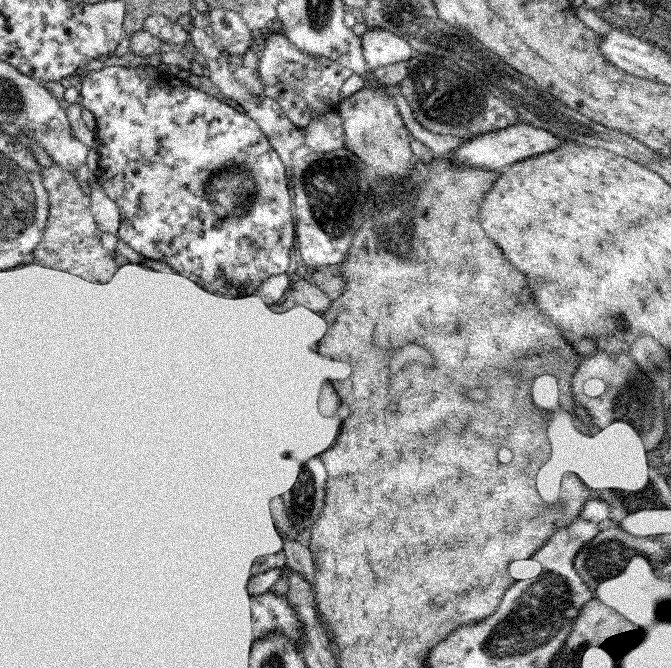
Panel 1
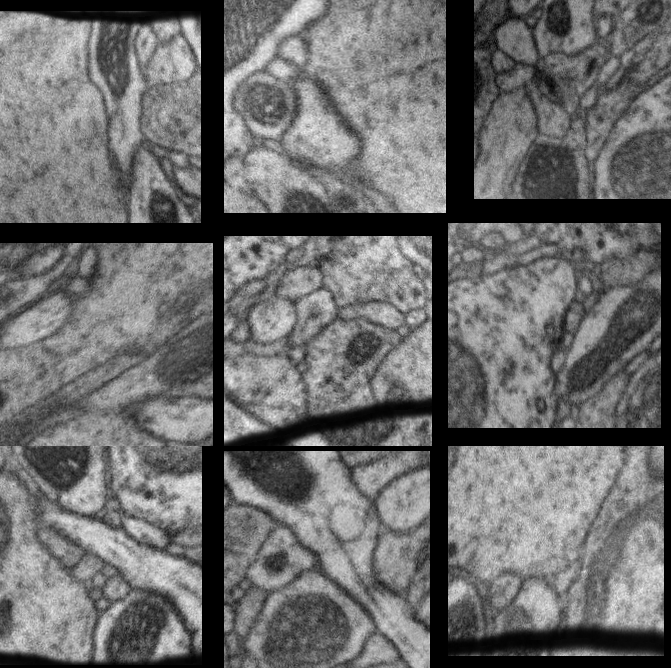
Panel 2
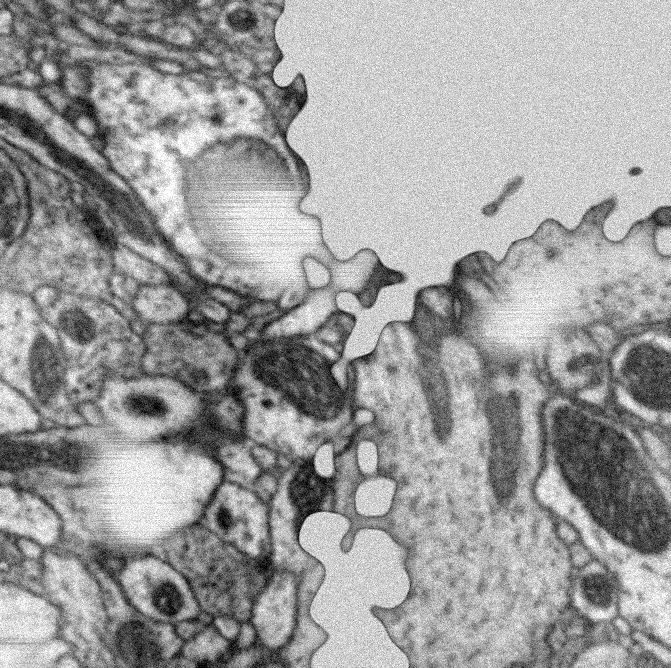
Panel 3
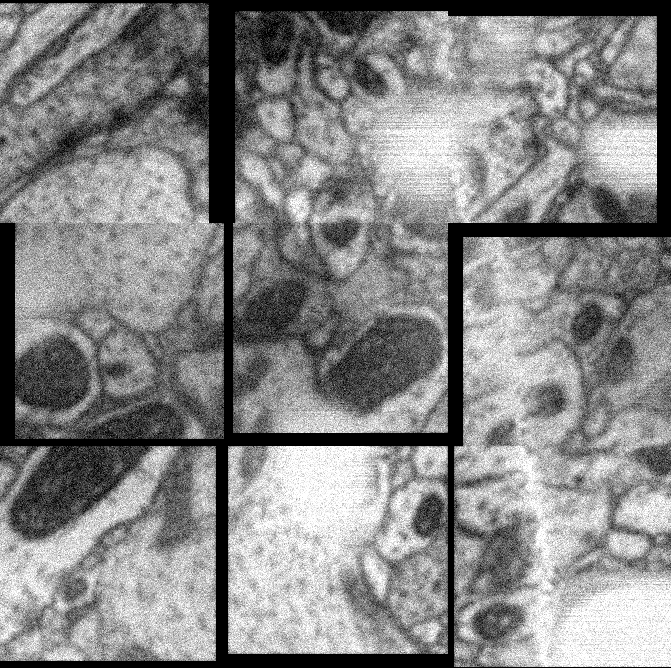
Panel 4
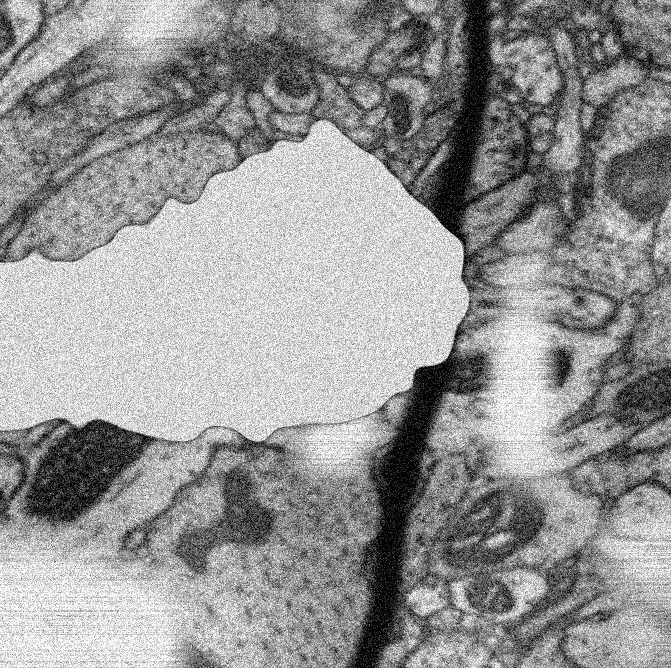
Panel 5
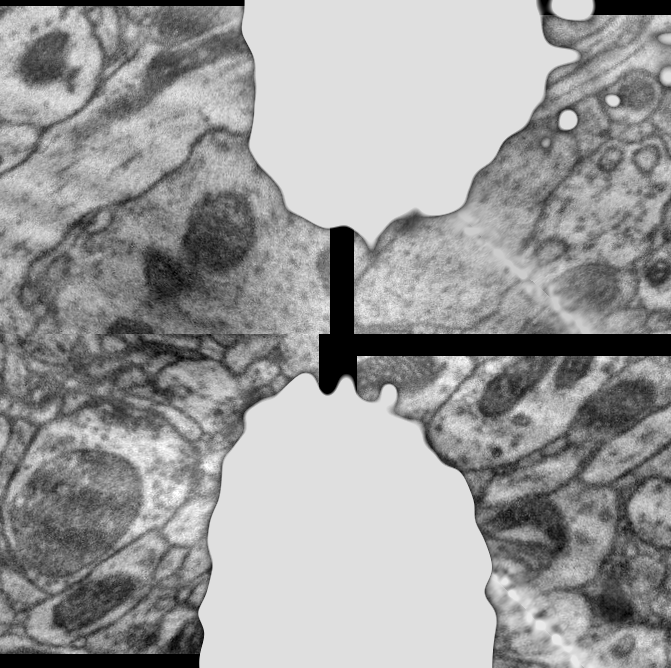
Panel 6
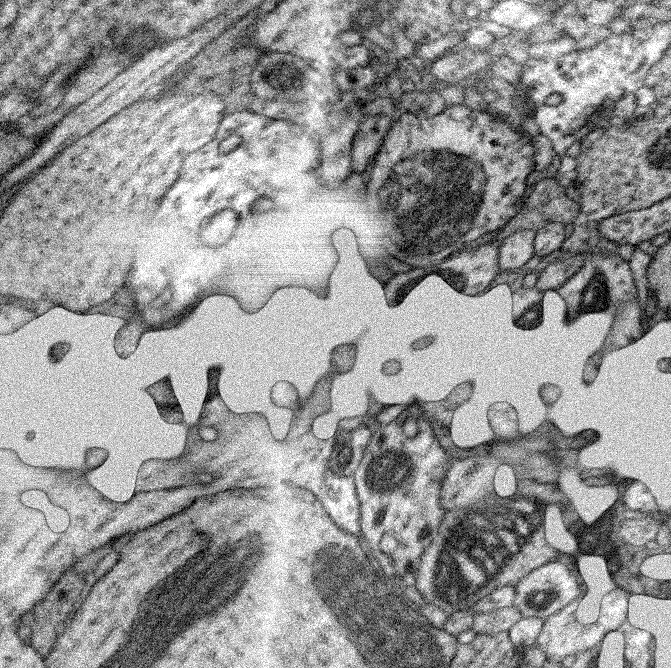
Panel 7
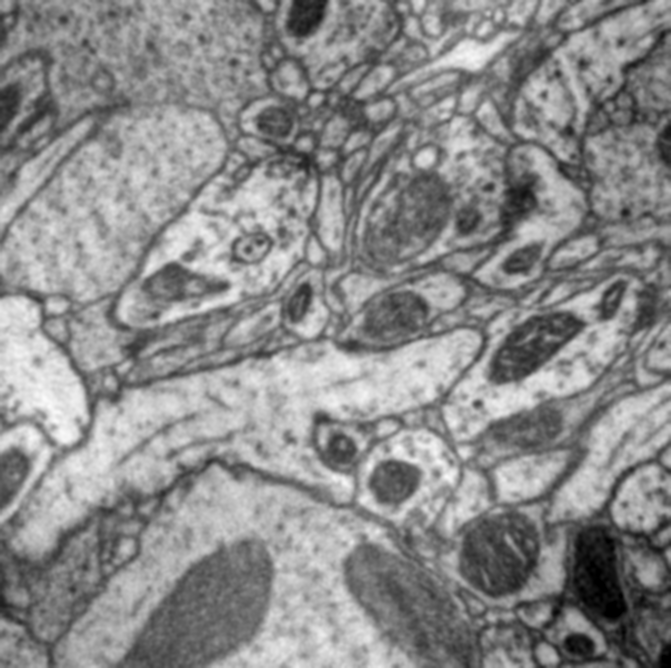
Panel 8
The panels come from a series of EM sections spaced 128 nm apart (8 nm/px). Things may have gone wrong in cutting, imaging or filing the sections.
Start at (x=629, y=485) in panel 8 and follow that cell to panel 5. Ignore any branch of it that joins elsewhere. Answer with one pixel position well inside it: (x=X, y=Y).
(x=648, y=513)

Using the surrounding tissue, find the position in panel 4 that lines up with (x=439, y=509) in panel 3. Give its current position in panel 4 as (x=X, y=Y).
(x=253, y=511)

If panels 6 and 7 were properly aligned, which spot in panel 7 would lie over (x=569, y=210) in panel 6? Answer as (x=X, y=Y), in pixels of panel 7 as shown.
(x=208, y=181)

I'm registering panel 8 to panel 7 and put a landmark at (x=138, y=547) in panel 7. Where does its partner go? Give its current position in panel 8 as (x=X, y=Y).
(x=149, y=539)

